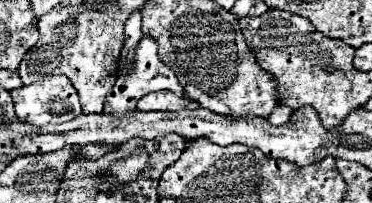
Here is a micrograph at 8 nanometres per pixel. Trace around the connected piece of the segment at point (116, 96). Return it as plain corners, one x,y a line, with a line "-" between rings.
143,35
143,37
139,39
139,43
137,43
137,47
135,47
135,61
137,61
135,71
133,71
131,75
119,77
119,79
117,79
117,83
113,85
111,93
107,95
107,99
105,99
105,109
103,109
105,113
123,115
123,113
127,113
127,111
135,109
135,105
137,105
139,97
147,95
147,93
151,93
151,91
169,89
169,91
179,93
181,97
185,97
185,89
183,89
183,85
179,85
179,81
177,81
175,73
171,73
171,69
167,69
167,67
159,61
159,57
157,57
157,43
155,43
149,35

